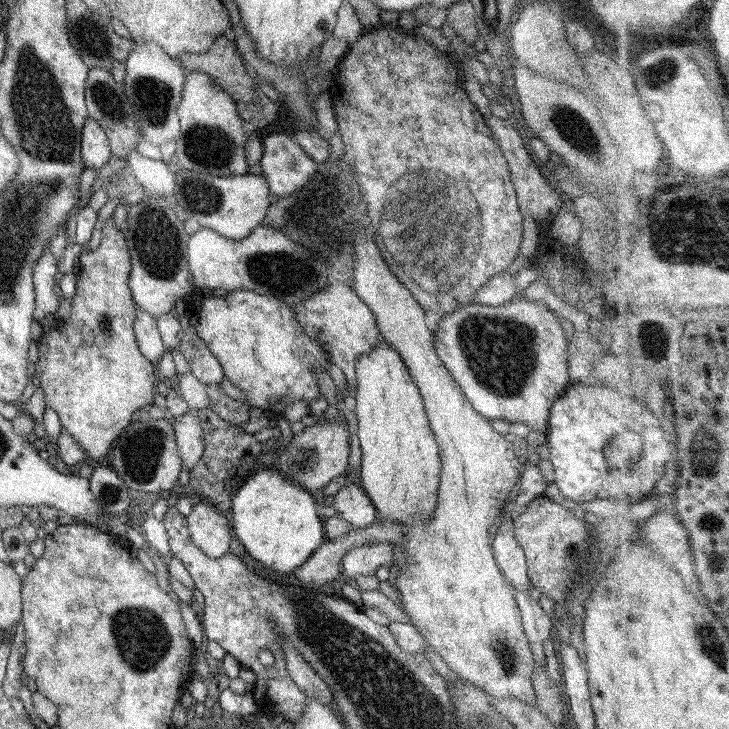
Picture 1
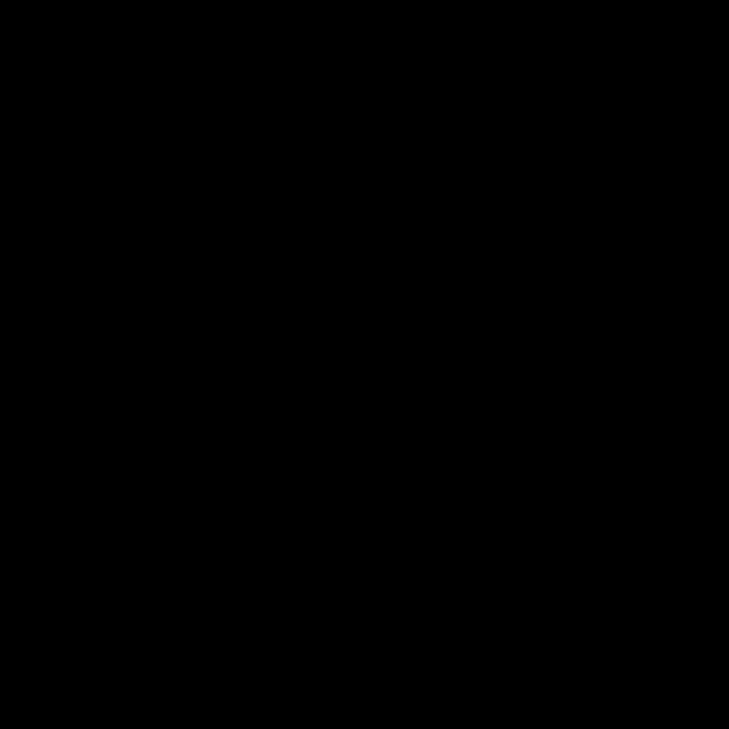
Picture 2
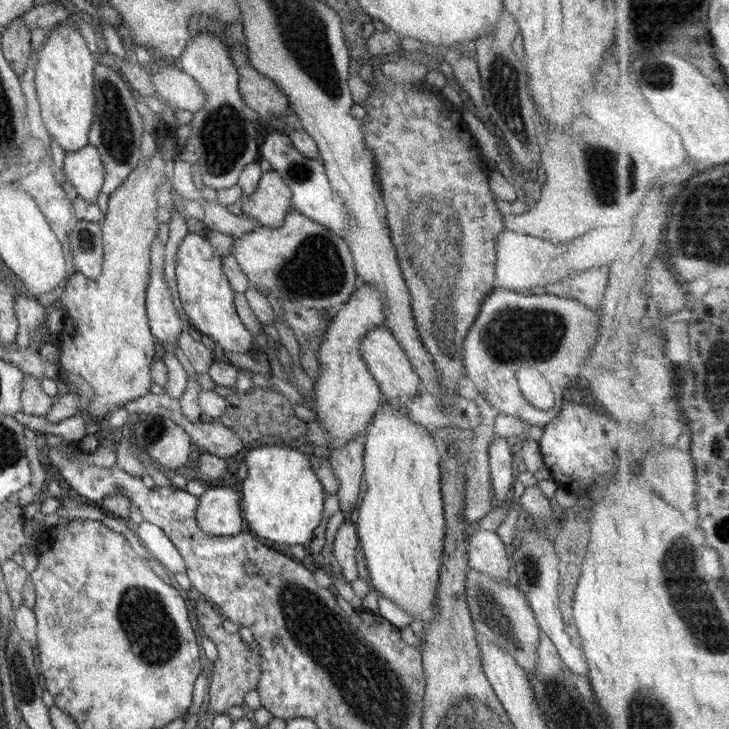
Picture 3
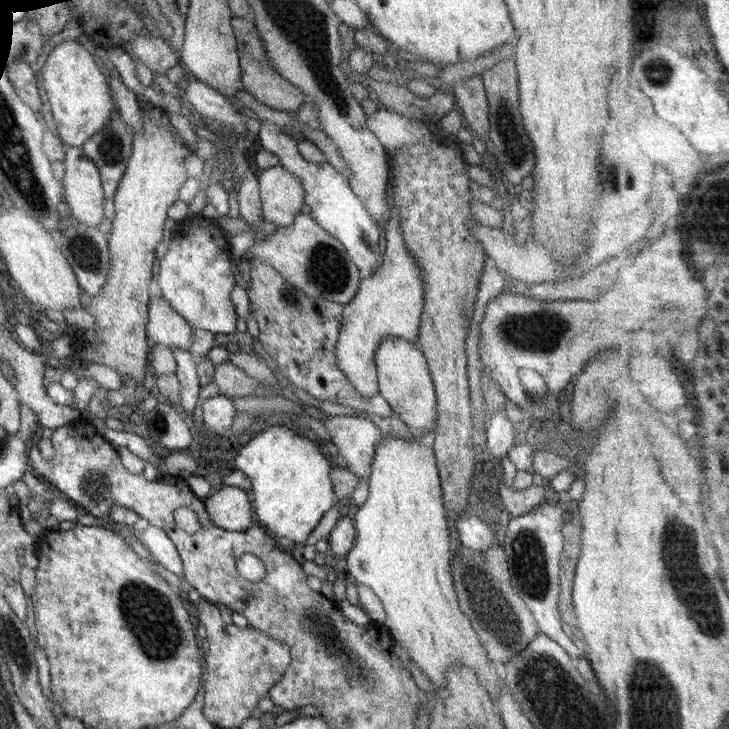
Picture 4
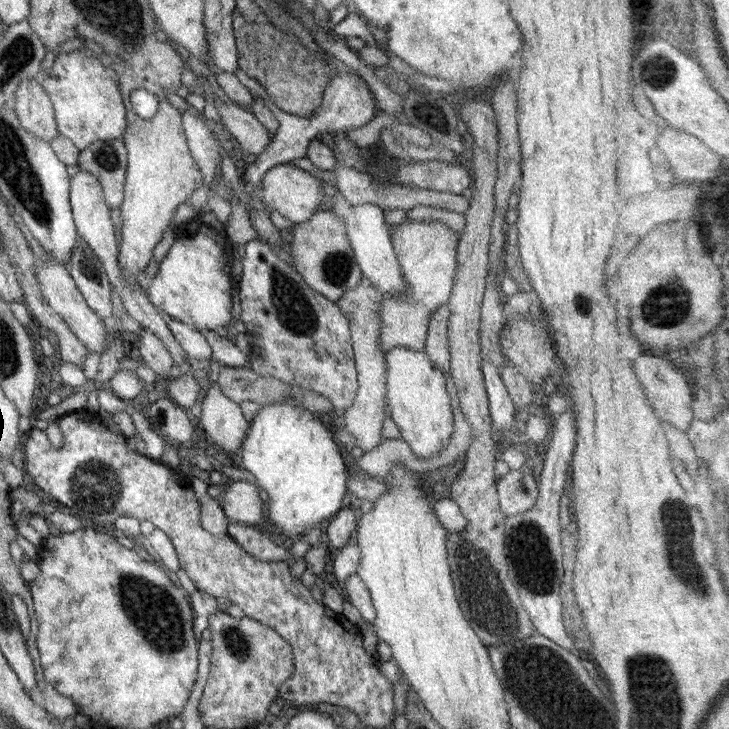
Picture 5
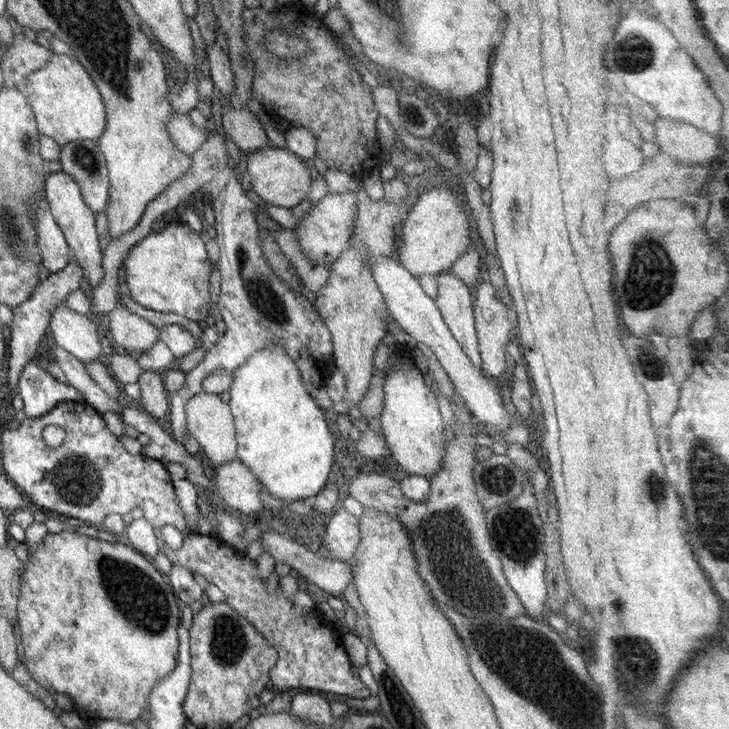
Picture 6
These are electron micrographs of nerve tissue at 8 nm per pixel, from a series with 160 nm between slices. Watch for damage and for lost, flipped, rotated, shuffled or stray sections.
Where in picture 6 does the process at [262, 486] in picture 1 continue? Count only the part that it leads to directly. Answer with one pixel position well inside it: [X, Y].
[281, 436]

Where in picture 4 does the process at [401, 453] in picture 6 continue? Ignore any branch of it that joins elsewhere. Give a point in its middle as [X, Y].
[404, 380]

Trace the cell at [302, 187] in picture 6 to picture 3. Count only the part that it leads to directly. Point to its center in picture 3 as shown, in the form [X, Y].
[269, 204]

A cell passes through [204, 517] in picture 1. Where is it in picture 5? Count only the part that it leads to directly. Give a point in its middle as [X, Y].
[242, 504]

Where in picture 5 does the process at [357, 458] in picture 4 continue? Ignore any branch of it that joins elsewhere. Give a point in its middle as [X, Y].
[363, 420]

